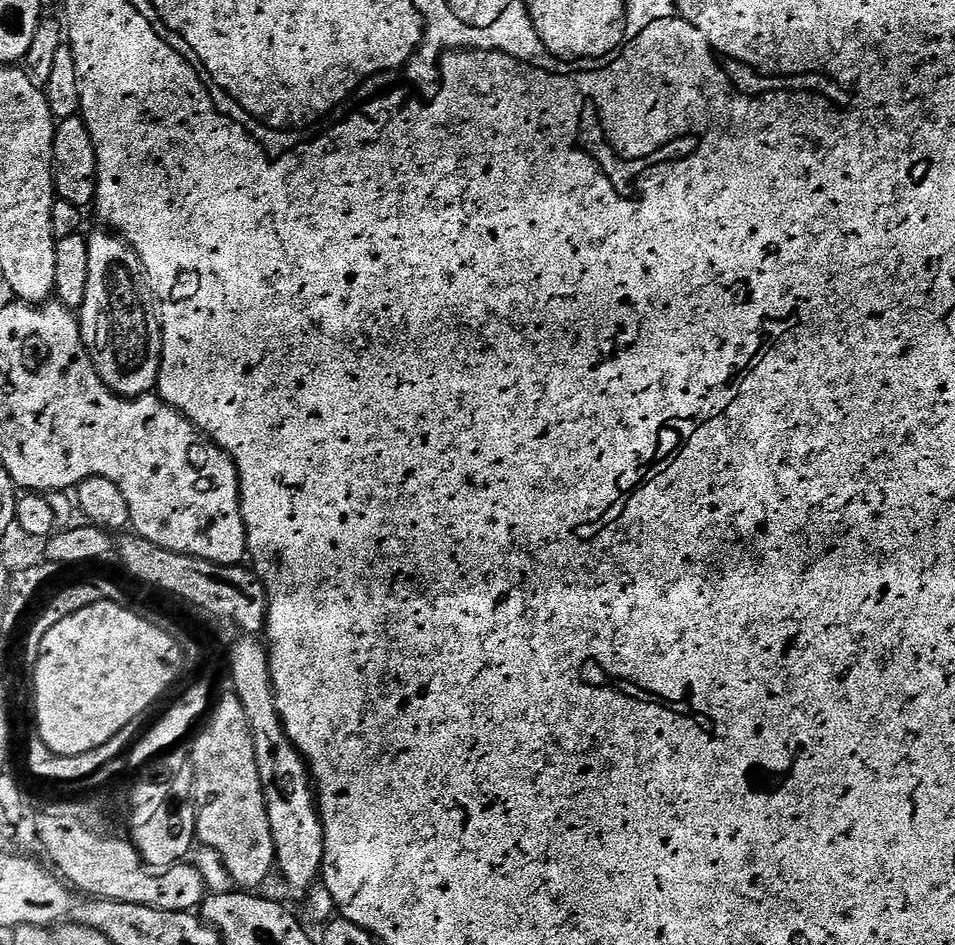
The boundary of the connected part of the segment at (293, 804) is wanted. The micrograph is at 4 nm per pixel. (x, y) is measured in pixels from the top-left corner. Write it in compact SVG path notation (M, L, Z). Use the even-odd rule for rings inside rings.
M311 773L305 776L277 776L267 789L269 818L278 833L277 857L279 865L288 866L287 881L314 881L324 866L327 855L327 840L324 823L319 816L319 805L315 795Z

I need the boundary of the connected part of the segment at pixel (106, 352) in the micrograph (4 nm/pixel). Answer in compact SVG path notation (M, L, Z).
M108 230L87 237L90 278L84 305L78 310L80 333L106 386L119 396L147 396L160 378L160 313L150 295L148 277L138 254Z

